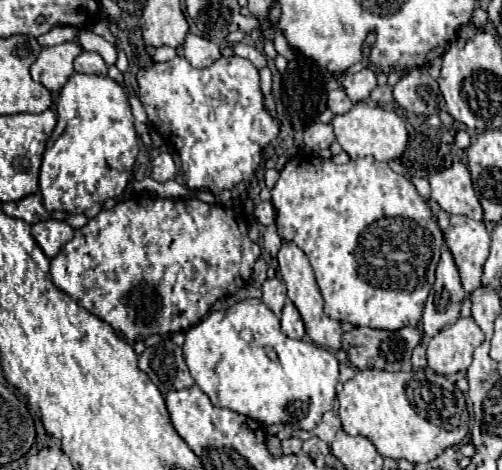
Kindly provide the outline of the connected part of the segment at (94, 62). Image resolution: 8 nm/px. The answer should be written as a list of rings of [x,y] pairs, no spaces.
[[[82,51],[82,55],[76,57],[76,61],[74,61],[74,69],[76,69],[76,73],[102,75],[102,77],[106,77],[106,73],[108,73],[102,57],[98,53],[92,53],[92,51]]]

